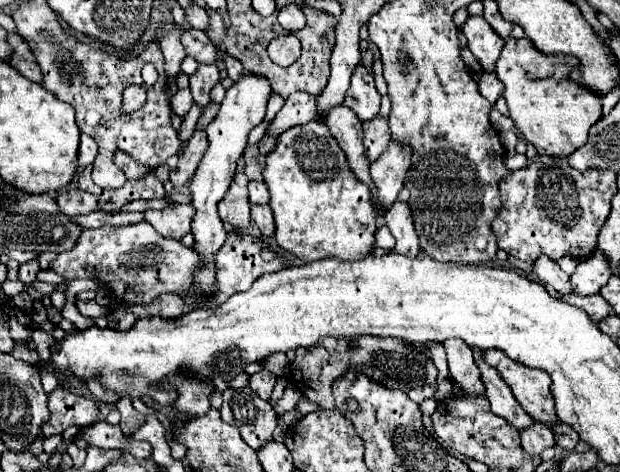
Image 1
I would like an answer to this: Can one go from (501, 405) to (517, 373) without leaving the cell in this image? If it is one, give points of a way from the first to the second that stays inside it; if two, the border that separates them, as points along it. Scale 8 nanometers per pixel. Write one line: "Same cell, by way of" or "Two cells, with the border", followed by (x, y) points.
Two cells, with the border (482, 351), (483, 360), (499, 371), (501, 378), (509, 386), (521, 408), (528, 412), (536, 421)

